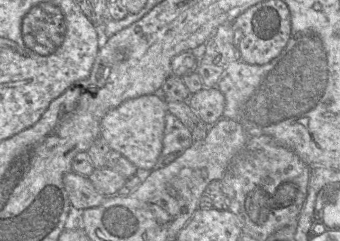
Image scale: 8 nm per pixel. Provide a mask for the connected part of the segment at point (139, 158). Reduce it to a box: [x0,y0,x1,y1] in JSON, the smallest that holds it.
[100,93,167,171]

